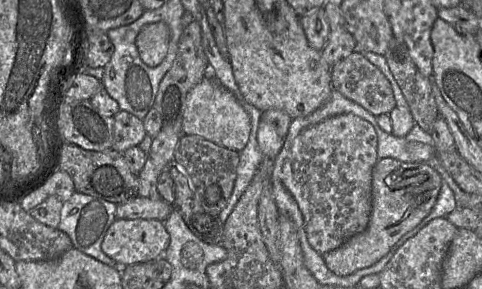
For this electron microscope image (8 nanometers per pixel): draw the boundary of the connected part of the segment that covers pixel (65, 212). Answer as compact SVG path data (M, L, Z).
M75 191L63 204L57 229L68 235L74 248L108 266L117 269L121 273L122 267L125 266L117 264L101 250L101 243L104 235L109 226L116 219L116 210L117 205L114 203Z

